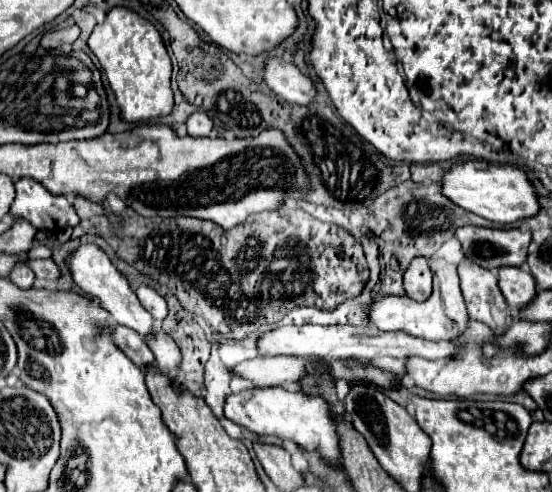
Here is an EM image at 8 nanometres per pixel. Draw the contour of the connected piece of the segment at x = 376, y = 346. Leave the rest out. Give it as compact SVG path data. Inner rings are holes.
M284 326L276 328L272 332L266 332L260 342L258 350L262 356L300 356L300 358L328 358L328 360L340 360L340 358L360 358L360 360L376 360L382 356L392 358L410 358L410 356L422 356L428 360L446 358L458 352L458 344L452 340L442 342L428 342L422 338L412 338L410 334L400 332L384 332L376 326Z

